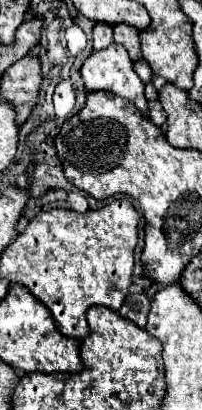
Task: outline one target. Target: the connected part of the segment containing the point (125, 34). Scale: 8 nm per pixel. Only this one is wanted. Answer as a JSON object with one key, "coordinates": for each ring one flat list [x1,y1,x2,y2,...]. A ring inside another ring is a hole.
{"coordinates":[[116,23,114,25,114,41,116,43,122,43,130,55,132,61,140,59,142,53,140,53,140,39,138,39,138,31,126,23]]}

